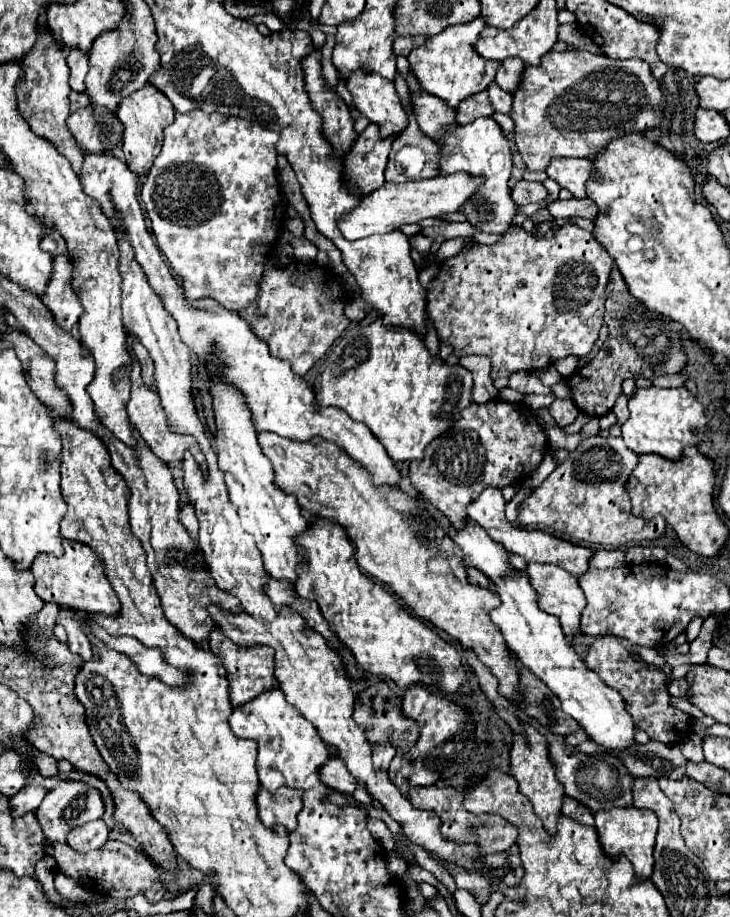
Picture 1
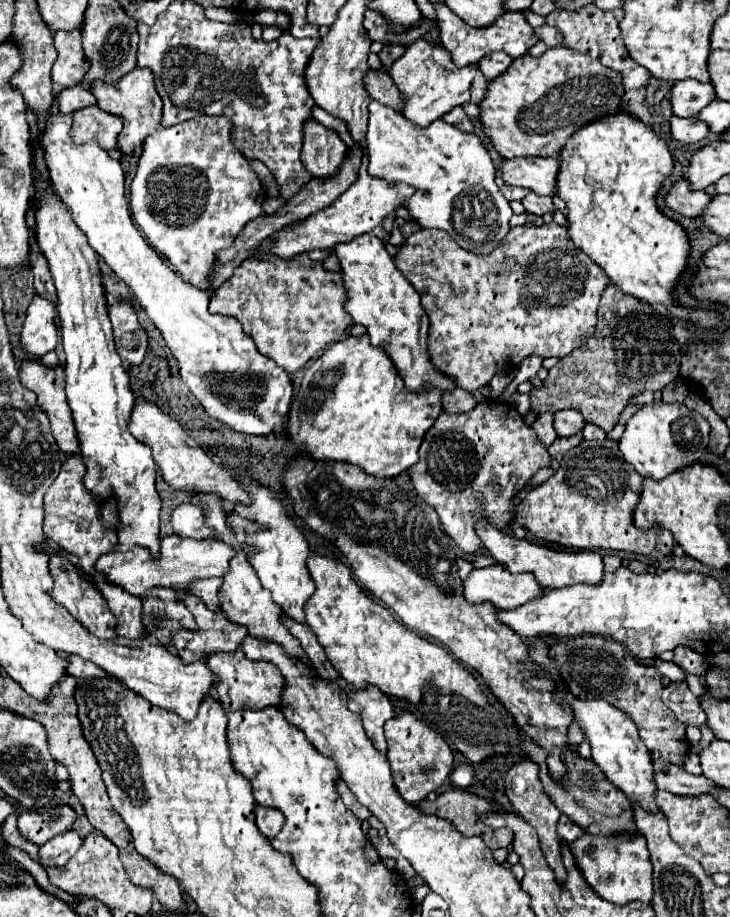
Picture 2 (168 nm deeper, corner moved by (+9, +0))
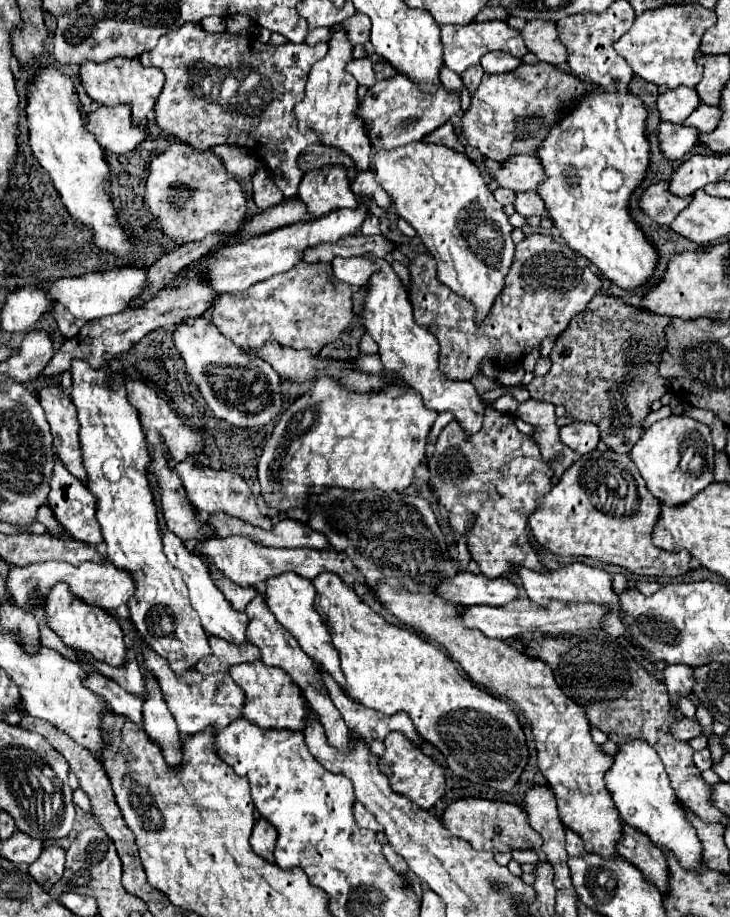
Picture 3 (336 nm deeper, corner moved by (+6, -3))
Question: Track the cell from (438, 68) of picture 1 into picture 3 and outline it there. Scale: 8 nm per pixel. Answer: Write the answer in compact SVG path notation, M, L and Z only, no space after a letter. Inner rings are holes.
M394 75L390 79L378 81L368 89L358 115L368 127L368 135L376 149L396 149L420 141L440 125L444 125L456 111L460 111L460 93L448 91L444 85L438 85L436 93L426 93L416 85L408 75Z

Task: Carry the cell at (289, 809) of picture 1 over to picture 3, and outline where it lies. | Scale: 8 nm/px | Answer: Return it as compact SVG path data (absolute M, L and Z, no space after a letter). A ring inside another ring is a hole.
M260 817L252 829L250 845L260 857L264 857L266 861L274 861L272 853L276 847L276 837L278 837L276 829L268 821L264 821L264 817Z

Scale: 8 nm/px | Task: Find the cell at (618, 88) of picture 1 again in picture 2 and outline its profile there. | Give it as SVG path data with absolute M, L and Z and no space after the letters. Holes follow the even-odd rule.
M565 46L549 48L543 56L533 58L529 54L513 60L509 70L489 82L487 94L481 100L479 120L485 128L487 138L495 146L495 150L503 158L519 158L519 156L557 156L559 150L565 146L567 138L587 122L597 118L617 114L619 100L625 90L621 90L621 76L613 74L601 66L601 62L577 54L575 50L565 50Z

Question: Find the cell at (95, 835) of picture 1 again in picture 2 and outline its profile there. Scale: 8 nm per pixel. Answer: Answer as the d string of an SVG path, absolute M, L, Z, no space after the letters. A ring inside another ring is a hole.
M67 830L39 848L39 864L43 868L65 866L67 860L79 850L79 846L81 846L81 836L75 830Z

